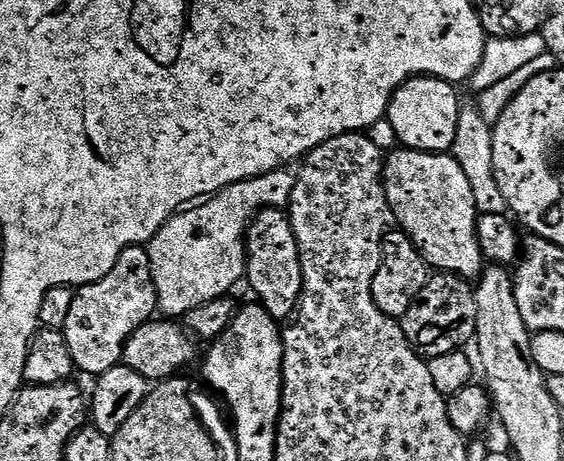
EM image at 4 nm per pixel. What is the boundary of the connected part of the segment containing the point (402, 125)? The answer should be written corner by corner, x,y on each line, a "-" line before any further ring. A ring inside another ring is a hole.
422,76
420,78
409,78
404,82
399,91
401,110
397,110
397,108
390,109
387,115
387,121
395,127
400,145
404,149
422,150
428,154
443,154
454,149
463,130
463,121
461,122
461,98
457,95
457,90
458,87
454,83
444,82
442,78

